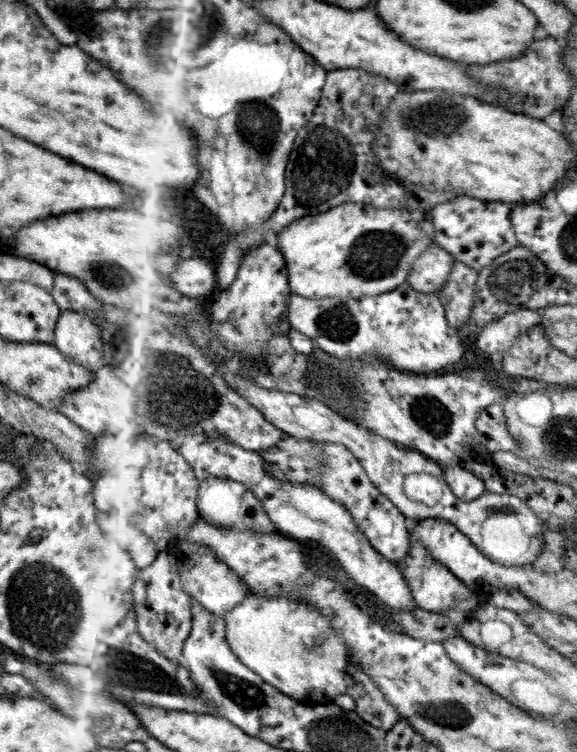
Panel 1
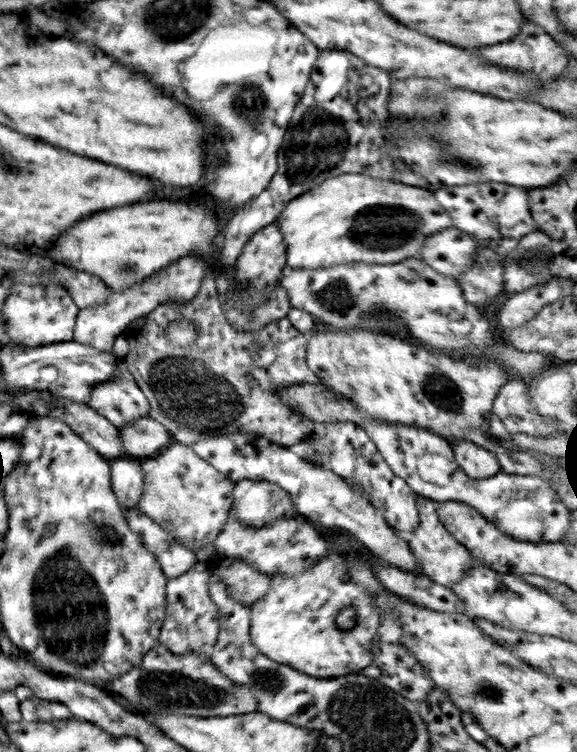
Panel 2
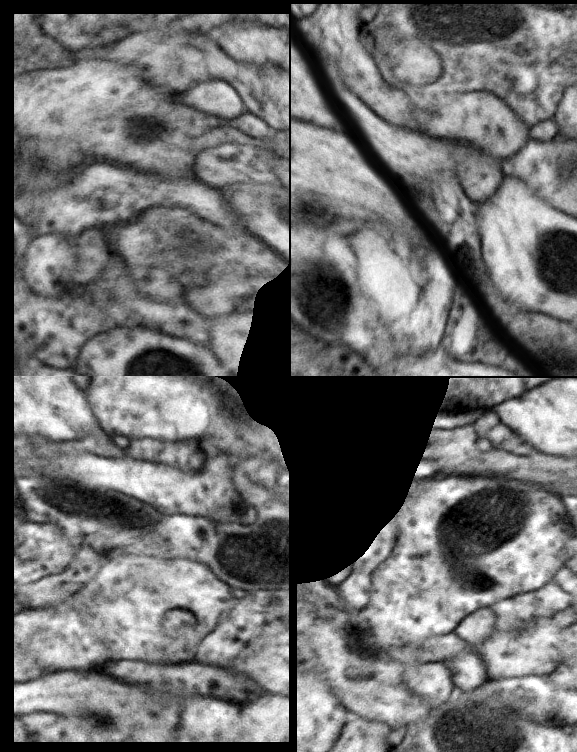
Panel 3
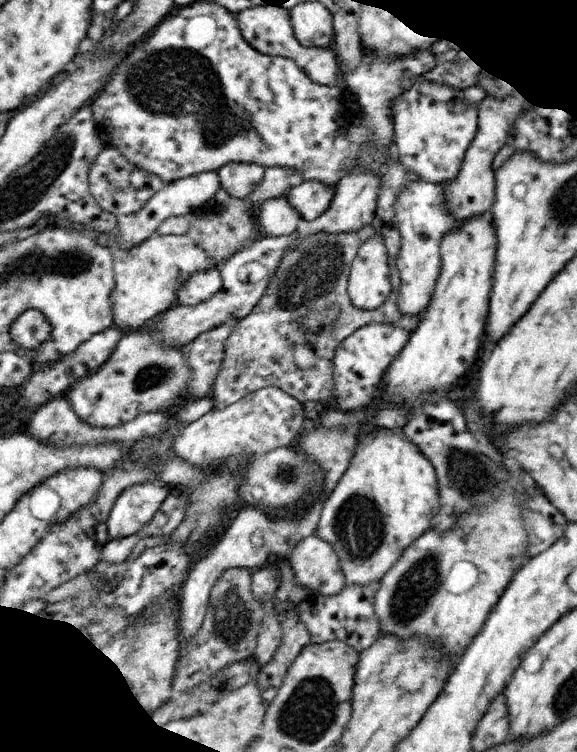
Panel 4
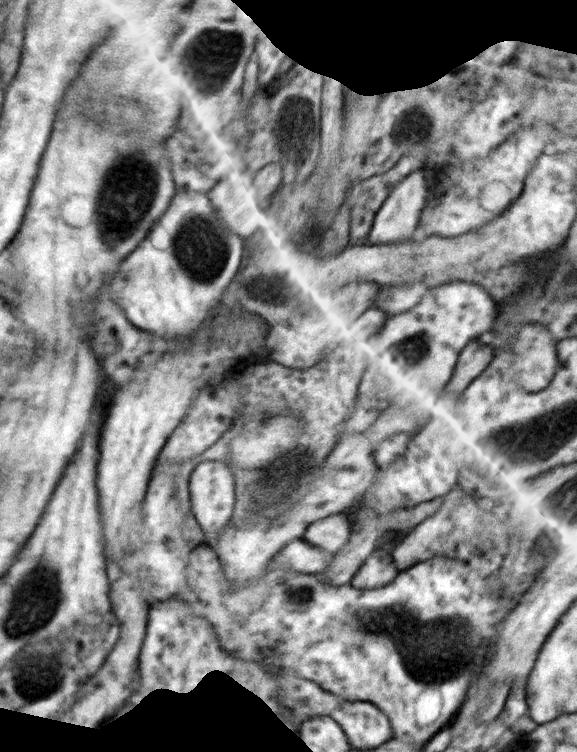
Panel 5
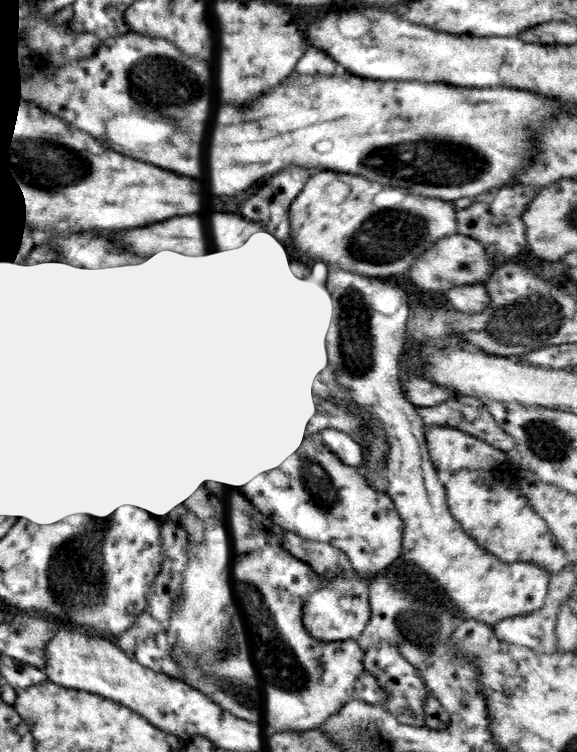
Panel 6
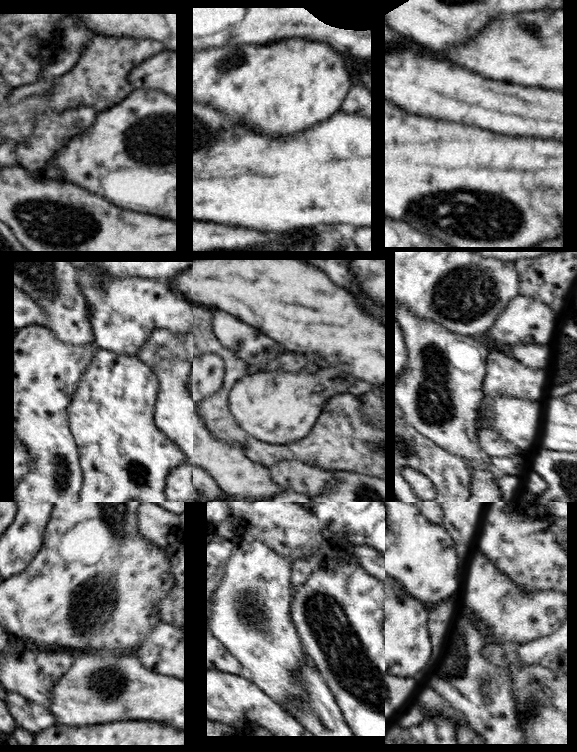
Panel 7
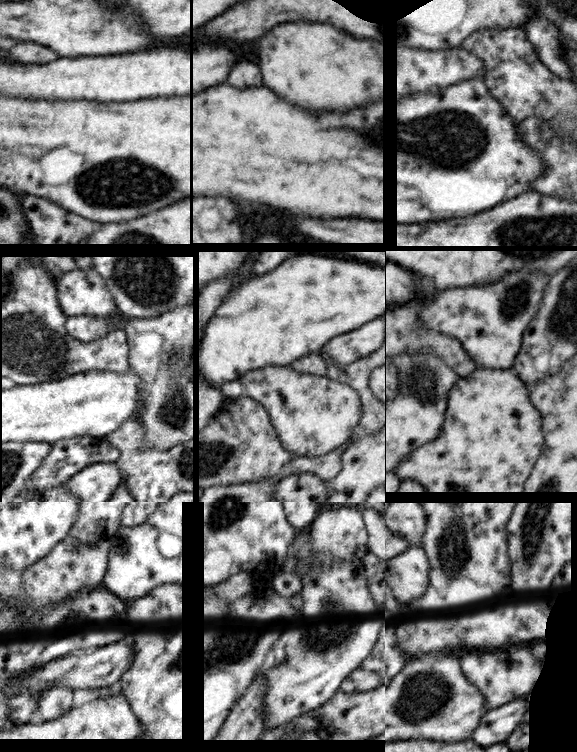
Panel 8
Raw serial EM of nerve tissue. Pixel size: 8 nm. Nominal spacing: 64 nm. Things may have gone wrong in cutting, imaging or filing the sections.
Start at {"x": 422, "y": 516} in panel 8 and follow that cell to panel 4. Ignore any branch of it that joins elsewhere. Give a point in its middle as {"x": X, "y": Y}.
{"x": 309, "y": 199}

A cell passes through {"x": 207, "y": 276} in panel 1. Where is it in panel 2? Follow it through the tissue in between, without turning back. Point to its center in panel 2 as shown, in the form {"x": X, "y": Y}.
{"x": 97, "y": 327}

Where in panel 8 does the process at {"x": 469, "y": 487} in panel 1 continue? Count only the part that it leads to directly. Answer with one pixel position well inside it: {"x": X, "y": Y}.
{"x": 93, "y": 487}

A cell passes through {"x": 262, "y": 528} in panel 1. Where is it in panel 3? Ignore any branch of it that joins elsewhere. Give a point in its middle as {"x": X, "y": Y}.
{"x": 18, "y": 664}

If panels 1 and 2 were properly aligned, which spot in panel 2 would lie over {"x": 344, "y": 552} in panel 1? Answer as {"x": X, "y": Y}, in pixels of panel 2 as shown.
{"x": 365, "y": 533}

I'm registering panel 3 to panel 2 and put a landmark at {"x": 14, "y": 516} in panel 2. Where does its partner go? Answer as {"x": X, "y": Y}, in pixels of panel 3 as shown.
{"x": 400, "y": 557}

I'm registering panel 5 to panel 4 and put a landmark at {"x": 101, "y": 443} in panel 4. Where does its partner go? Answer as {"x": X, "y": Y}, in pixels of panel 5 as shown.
{"x": 449, "y": 268}

